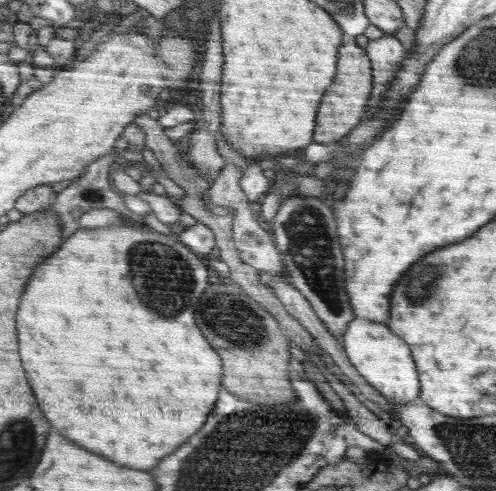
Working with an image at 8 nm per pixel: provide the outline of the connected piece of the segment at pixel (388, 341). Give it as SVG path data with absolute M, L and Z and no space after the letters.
M354 318L347 325L342 344L354 368L388 401L407 404L421 400L420 376L410 358L410 348L385 323Z

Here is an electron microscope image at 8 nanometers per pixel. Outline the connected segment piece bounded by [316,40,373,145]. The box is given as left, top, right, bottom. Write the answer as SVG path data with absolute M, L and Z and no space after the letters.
M353 40L340 47L340 76L336 76L336 84L328 88L328 96L324 96L324 104L320 104L320 124L316 124L316 142L328 145L339 141L362 122L364 104L368 103L373 76L370 74L370 60L366 53L366 48L356 46Z

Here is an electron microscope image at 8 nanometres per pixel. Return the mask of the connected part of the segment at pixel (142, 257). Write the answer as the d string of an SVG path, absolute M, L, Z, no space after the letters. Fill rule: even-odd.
M108 226L104 228L78 229L60 244L60 250L52 256L44 258L36 268L36 276L32 276L32 284L28 284L28 296L24 296L24 304L20 304L20 356L24 356L24 368L28 368L28 380L32 380L32 388L36 388L36 400L40 400L40 408L44 408L44 416L52 420L52 428L60 432L60 436L68 436L76 440L80 448L88 448L100 456L108 456L108 460L116 460L116 464L124 464L130 468L148 470L160 464L162 458L172 454L180 444L184 444L192 434L196 434L208 414L212 412L222 380L222 364L220 356L214 348L204 340L202 332L196 328L194 310L208 288L208 268L200 262L197 254L174 235L166 235L149 228L132 226ZM150 276L154 278L160 294L150 294Z

